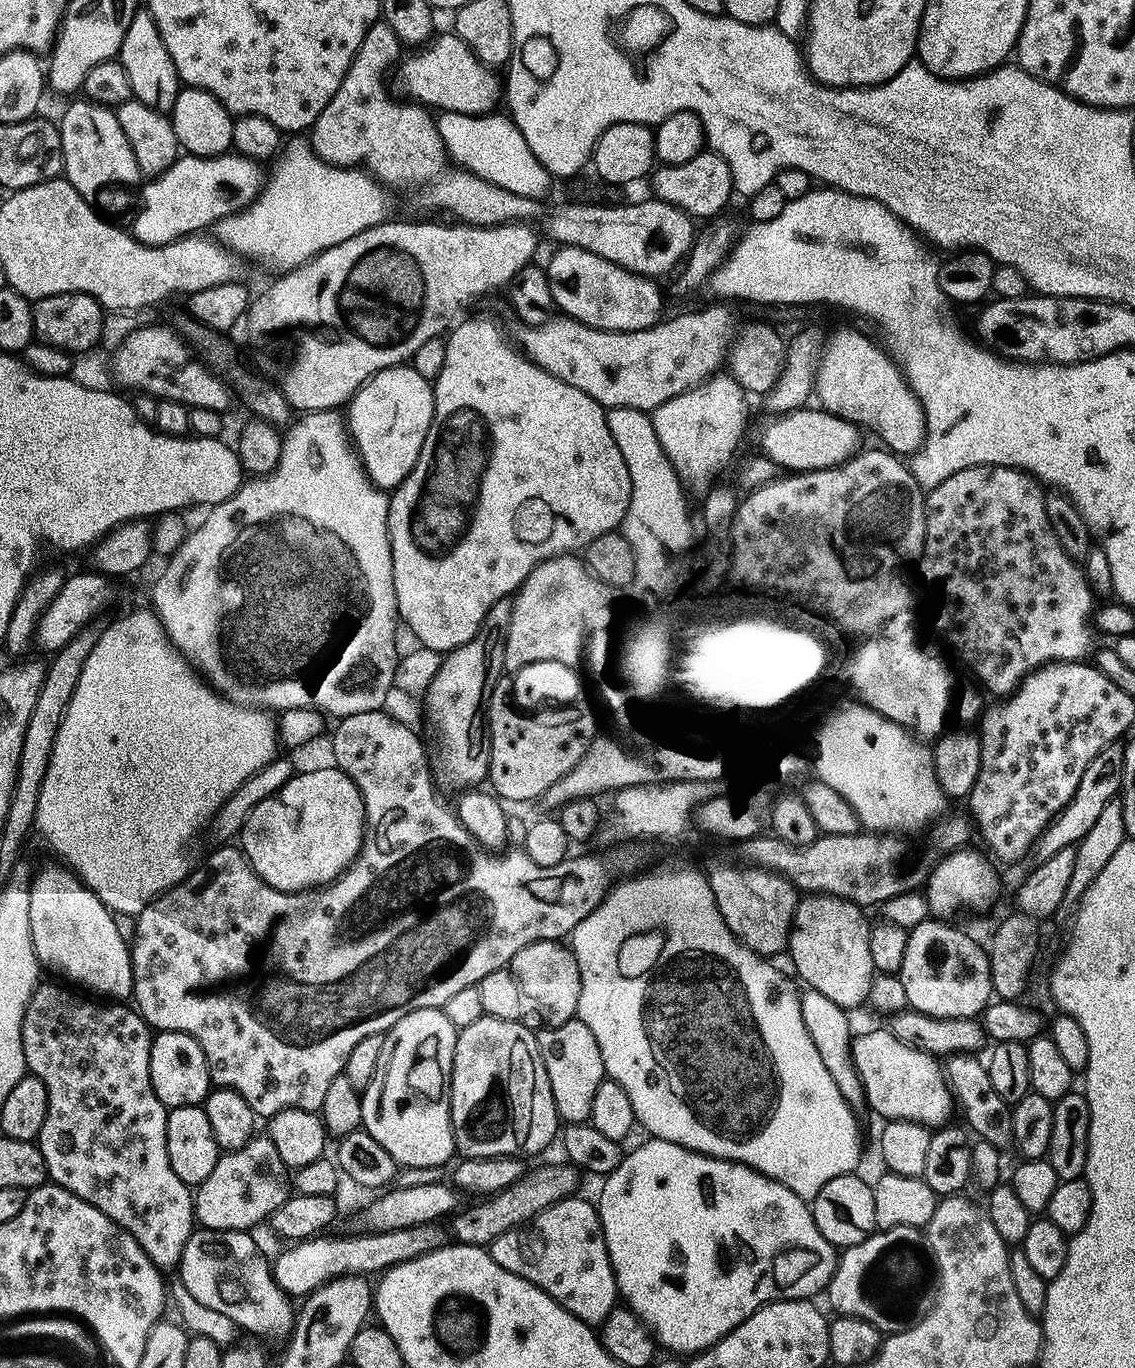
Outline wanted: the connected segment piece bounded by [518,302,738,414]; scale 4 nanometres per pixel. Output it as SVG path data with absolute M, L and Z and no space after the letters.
M720 302L712 303L716 304L700 308L697 312L684 312L673 320L661 319L652 328L633 332L607 332L560 314L537 328L521 327L518 344L528 359L533 360L542 370L554 374L554 378L570 386L578 386L582 394L590 394L590 398L594 398L594 402L598 402L605 410L630 407L651 414L668 399L690 391L708 377L715 376L727 361L738 332L738 323L735 314L728 309L731 307Z

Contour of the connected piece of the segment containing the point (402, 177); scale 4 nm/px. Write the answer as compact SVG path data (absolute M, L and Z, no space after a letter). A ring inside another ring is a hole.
M383 22L368 25L342 78L342 86L326 102L326 110L318 114L310 129L312 149L317 156L338 168L359 166L385 189L420 192L422 203L453 212L461 224L493 228L499 224L536 222L544 212L543 199L511 193L459 166L450 166L433 113L418 103L396 99L389 92L386 77L401 56L402 45L391 26Z

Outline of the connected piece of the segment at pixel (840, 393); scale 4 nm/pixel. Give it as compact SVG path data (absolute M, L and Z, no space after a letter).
M840 328L827 337L824 357L818 366L814 396L819 407L835 416L872 432L877 432L887 451L901 457L911 457L924 445L928 420L897 361L883 347L856 328Z

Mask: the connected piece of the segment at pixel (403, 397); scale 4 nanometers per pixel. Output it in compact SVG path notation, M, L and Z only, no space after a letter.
M411 366L382 370L353 394L346 408L346 431L364 472L377 488L395 490L414 470L432 425L435 405L433 385Z

